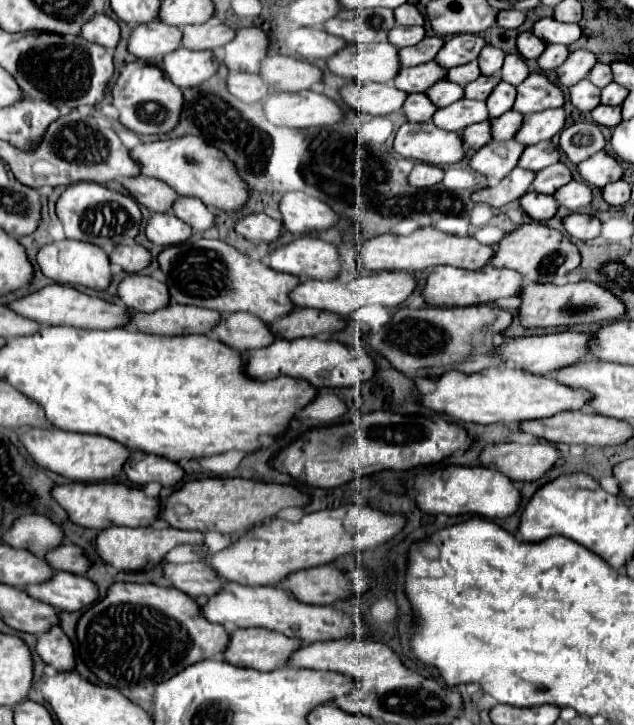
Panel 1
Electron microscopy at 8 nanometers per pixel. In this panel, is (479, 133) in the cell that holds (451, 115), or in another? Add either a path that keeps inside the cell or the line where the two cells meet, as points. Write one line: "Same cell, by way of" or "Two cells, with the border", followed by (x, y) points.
Two cells, with the border (461, 133), (472, 124), (485, 122), (486, 120), (490, 119)

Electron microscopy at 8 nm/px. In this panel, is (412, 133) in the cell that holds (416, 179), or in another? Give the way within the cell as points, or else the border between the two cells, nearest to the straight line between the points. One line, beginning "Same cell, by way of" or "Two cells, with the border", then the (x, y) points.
Two cells, with the border (416, 162), (425, 162), (426, 164), (441, 167)

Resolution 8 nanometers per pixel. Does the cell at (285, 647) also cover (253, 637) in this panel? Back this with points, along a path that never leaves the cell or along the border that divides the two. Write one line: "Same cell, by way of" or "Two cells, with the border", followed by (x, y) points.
Same cell, by way of (269, 639)

